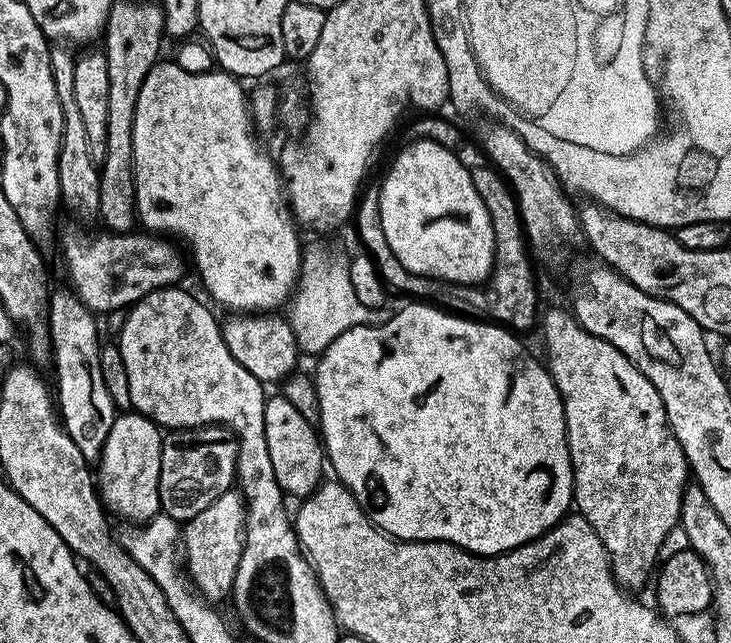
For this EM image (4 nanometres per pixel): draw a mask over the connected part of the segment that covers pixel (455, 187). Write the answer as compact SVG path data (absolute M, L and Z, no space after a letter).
M416 138L396 156L396 161L388 168L378 193L382 234L394 250L394 258L406 266L416 276L426 276L430 280L461 286L479 286L492 274L496 264L496 239L490 214L474 190L472 174L459 160L451 148L433 140Z

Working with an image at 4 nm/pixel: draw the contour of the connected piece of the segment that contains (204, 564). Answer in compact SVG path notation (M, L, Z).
M239 491L222 494L202 514L194 514L182 528L184 567L197 592L209 602L227 601L232 595L234 574L238 574L238 562L242 562L244 549L244 497Z

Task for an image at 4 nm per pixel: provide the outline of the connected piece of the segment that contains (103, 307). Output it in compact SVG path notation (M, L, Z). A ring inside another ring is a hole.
M103 234L104 236L96 236L93 240L88 240L84 244L84 240L80 236L68 236L64 240L64 264L68 267L68 280L67 283L70 285L73 292L76 293L76 297L88 307L92 313L101 314L100 312L116 312L121 308L121 310L127 310L132 307L133 304L137 304L143 296L146 294L150 294L154 290L158 290L159 288L171 288L173 286L179 285L181 283L180 280L184 276L184 264L186 268L186 260L182 255L180 257L180 252L175 248L177 245L173 243L171 239L168 238L157 238L152 234L139 234L140 236L136 236L137 234Z

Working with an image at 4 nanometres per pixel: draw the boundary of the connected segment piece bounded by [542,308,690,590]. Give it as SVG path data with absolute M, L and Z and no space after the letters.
M552 308L545 316L543 313L542 328L543 324L544 348L548 351L546 367L552 376L552 380L556 384L560 401L564 407L564 421L566 422L566 434L568 435L568 453L572 459L572 495L574 497L575 507L578 509L579 515L584 516L586 522L590 522L593 530L598 534L598 538L602 542L602 546L608 555L608 561L612 563L612 573L617 584L625 590L640 588L647 582L648 575L650 575L649 580L653 575L654 564L652 568L652 559L655 561L659 557L660 551L662 550L662 541L666 538L666 534L670 534L670 530L674 530L679 525L684 490L690 483L688 459L682 450L682 446L678 442L678 438L674 438L672 428L668 425L668 419L666 418L666 406L662 402L658 390L654 390L650 378L643 376L618 349L610 346L610 342L606 342L602 338L598 338L594 334L587 332L576 321L571 311L564 309L563 312L560 308Z

